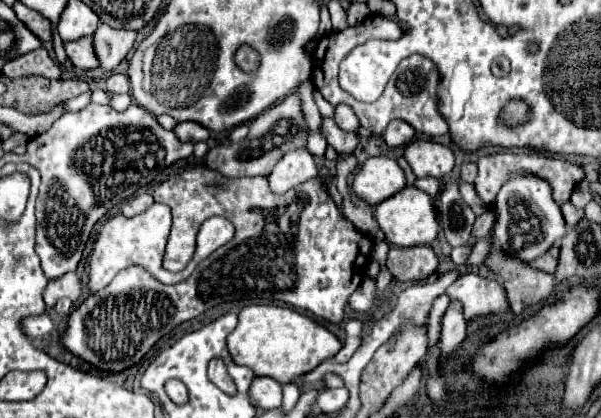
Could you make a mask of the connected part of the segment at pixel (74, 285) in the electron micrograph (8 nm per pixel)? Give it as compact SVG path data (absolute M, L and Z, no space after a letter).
M69 272L69 274L57 278L55 282L53 282L53 280L49 282L47 288L45 288L43 298L45 304L47 304L47 308L53 308L59 298L65 296L65 298L77 302L77 300L81 298L81 294L83 294L81 278L79 278L75 272Z

